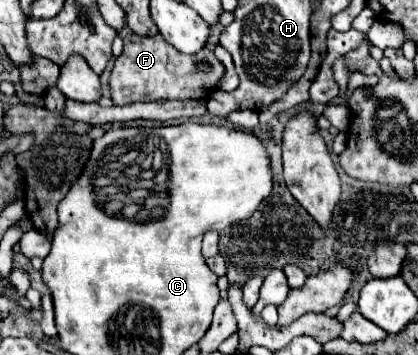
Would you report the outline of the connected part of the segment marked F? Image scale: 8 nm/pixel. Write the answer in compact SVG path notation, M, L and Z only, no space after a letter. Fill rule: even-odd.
M130 34L124 40L124 50L114 62L110 74L110 94L114 104L132 104L132 102L152 102L152 100L204 100L222 80L226 68L206 46L198 54L182 54L172 44L168 44L160 34L156 36L138 36ZM206 60L212 64L210 72L198 72L196 62Z

